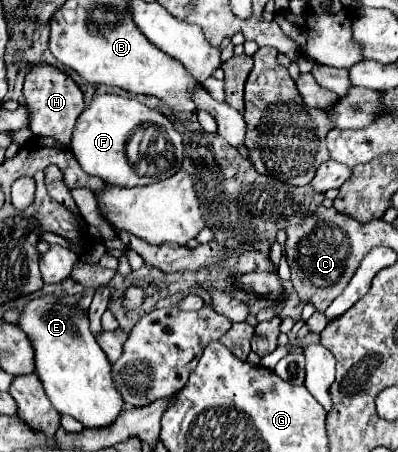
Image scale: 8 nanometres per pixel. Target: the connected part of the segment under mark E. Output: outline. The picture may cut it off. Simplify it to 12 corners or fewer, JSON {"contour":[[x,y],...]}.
{"contour":[[55,294],[19,326],[59,414],[85,428],[121,412],[89,314]]}

